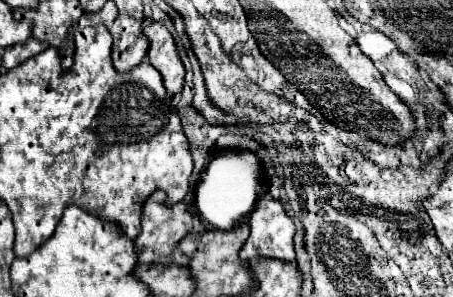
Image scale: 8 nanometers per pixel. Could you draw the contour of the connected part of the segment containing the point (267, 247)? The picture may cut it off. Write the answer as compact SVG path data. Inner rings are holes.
M270 194L262 196L254 210L250 212L248 216L248 224L250 224L250 236L248 240L244 242L242 250L240 250L240 258L246 262L246 260L252 260L252 258L276 258L276 260L282 260L282 262L290 262L294 264L296 262L296 254L294 254L294 244L292 244L292 238L294 238L294 222L290 216L286 216L284 212L284 206L274 200Z

